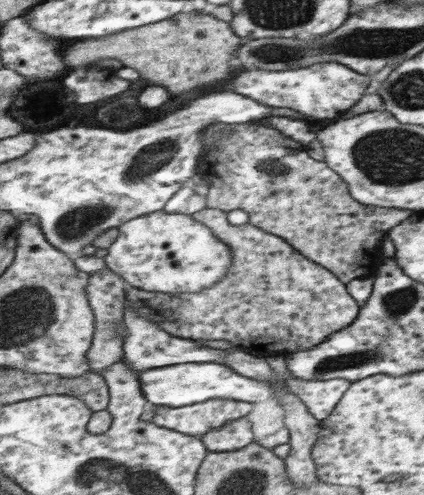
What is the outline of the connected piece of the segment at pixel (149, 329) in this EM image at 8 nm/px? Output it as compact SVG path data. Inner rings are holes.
M129 299L124 304L124 319L127 334L125 337L126 362L133 370L144 372L154 368L166 368L168 365L180 365L180 363L223 363L227 357L225 350L213 349L198 341L174 337L171 333L164 331L157 323L152 323L144 318L140 318L134 310Z

